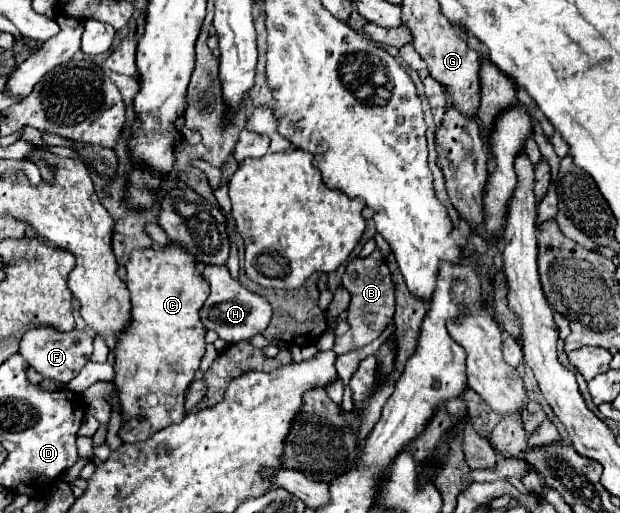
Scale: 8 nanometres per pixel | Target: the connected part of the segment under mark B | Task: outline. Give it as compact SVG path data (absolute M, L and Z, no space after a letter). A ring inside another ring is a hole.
M375 249L365 259L349 261L345 275L343 275L343 285L351 293L351 305L347 309L347 321L349 321L351 329L341 337L335 337L333 351L337 355L361 349L361 347L369 345L371 341L375 341L385 331L385 327L391 323L393 313L395 313L395 291L393 291L391 273L389 273L387 263L383 261L379 249Z

